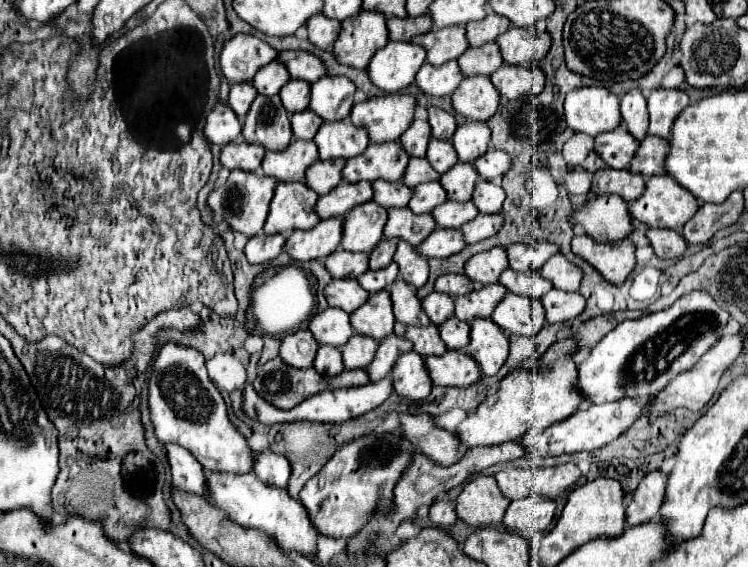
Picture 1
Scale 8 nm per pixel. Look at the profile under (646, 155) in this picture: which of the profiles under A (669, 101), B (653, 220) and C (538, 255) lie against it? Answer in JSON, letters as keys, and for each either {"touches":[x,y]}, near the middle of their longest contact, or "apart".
{"A":{"touches":[658,136]},"B":{"touches":[656,174]},"C":"apart"}

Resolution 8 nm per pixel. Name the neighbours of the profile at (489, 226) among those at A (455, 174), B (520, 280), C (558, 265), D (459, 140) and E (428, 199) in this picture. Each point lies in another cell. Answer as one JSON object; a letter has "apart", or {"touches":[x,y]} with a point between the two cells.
{"A":"apart","B":"apart","C":"apart","D":"apart","E":"apart"}

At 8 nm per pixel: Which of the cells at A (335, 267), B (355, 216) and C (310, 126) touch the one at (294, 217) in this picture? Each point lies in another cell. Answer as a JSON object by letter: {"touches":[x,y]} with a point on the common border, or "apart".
{"A":"apart","B":"apart","C":"apart"}

